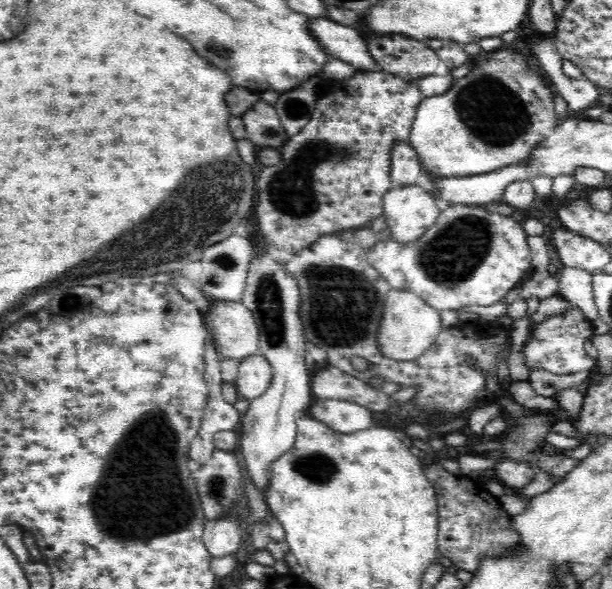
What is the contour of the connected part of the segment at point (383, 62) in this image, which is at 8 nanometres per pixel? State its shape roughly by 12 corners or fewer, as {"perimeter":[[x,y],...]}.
{"perimeter":[[406,35],[366,42],[375,64],[415,82],[447,73],[436,48]]}

